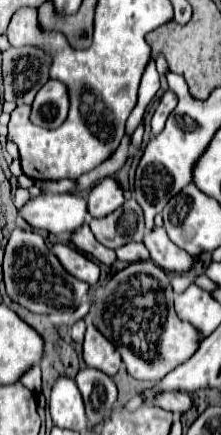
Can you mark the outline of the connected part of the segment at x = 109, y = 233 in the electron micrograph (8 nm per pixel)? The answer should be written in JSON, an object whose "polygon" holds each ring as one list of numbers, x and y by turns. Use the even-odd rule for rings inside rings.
{"polygon":[[127,200,121,210,115,210,105,218,91,218,89,228,103,246,113,250,129,242,143,242,143,210,135,200]]}

